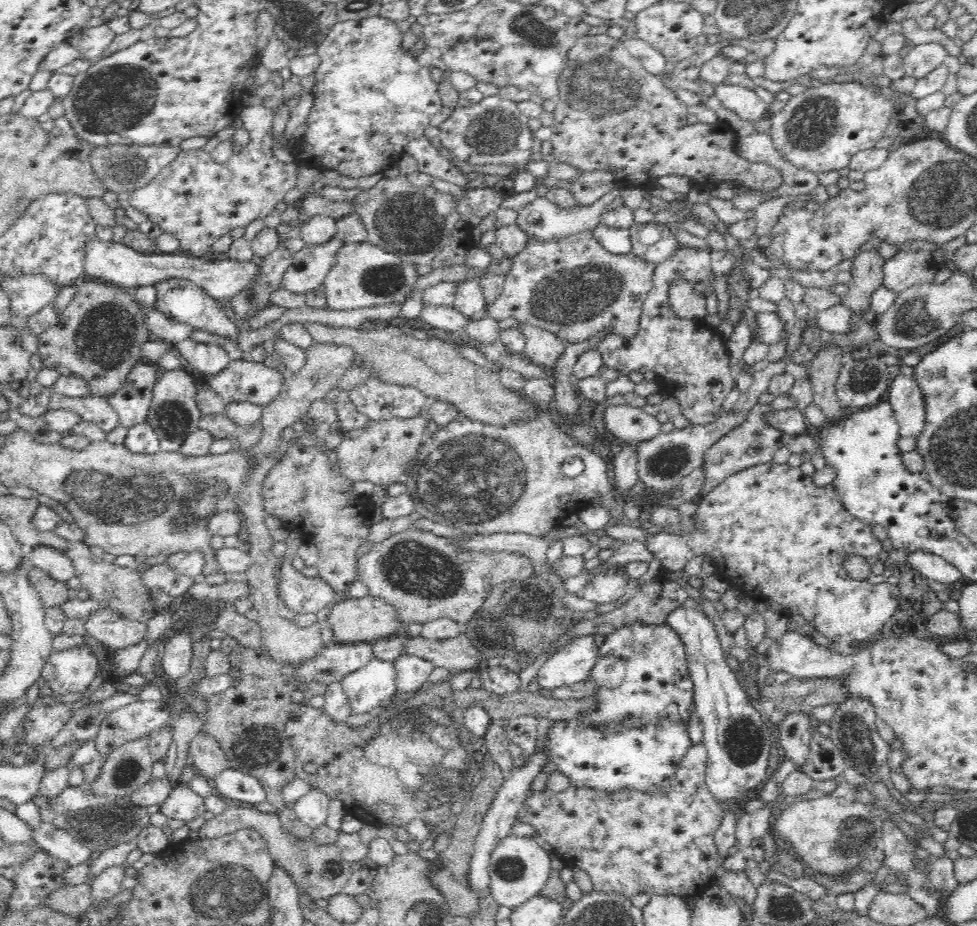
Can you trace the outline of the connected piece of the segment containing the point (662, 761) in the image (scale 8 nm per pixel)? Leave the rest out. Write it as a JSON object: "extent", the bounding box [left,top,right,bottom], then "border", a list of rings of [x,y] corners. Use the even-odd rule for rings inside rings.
{"extent":[545,714,693,797],"border":[[[625,714],[614,721],[581,720],[580,716],[570,720],[553,721],[545,743],[546,759],[556,764],[558,771],[566,776],[570,785],[577,788],[598,790],[605,794],[640,793],[648,797],[664,795],[671,788],[681,763],[693,746],[688,732],[689,722],[677,722],[669,716],[662,718],[635,718]]]}

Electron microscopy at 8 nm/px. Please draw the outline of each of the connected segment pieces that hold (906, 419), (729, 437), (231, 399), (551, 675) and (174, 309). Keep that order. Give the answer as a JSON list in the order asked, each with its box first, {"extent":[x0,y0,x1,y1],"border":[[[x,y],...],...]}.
[{"extent":[889,365,925,437],"border":[[[901,365],[900,373],[890,386],[889,402],[893,407],[894,416],[899,424],[899,436],[917,437],[925,425],[924,397],[920,387],[913,381],[913,368]]]},{"extent":[700,394,796,496],"border":[[[789,394],[776,397],[770,404],[756,404],[748,412],[745,421],[733,428],[726,436],[717,440],[704,456],[705,482],[701,488],[700,496],[704,496],[714,485],[722,482],[729,474],[748,468],[756,463],[765,463],[773,460],[775,452],[788,444],[786,434],[768,426],[763,419],[766,411],[770,409],[796,408],[796,405],[790,401]]]},{"extent":[205,359,283,406],"border":[[[232,359],[228,366],[218,374],[205,378],[210,390],[218,394],[228,404],[236,402],[250,402],[259,406],[266,406],[276,399],[281,390],[283,374],[267,362],[256,362],[251,359]]]},{"extent":[534,635,599,689],"border":[[[576,635],[560,645],[545,661],[534,680],[541,688],[555,689],[585,681],[599,656],[592,635]]]},{"extent":[154,278,241,342],"border":[[[172,278],[170,281],[154,285],[157,289],[155,309],[178,323],[194,328],[194,331],[204,331],[228,342],[238,342],[241,330],[226,316],[220,308],[218,300],[211,298],[203,289],[193,286],[192,282]]]}]

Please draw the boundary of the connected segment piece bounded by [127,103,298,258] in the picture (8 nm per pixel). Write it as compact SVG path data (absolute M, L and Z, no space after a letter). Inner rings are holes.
M253 103L244 107L239 118L250 134L250 142L240 152L232 153L228 162L219 163L204 149L180 150L174 160L165 166L154 180L127 195L132 207L148 214L148 220L156 223L164 232L172 233L180 241L179 252L198 258L211 257L211 247L216 240L229 234L234 228L247 227L258 218L264 218L282 202L286 192L297 183L298 167L279 161L272 155L272 124L274 108Z

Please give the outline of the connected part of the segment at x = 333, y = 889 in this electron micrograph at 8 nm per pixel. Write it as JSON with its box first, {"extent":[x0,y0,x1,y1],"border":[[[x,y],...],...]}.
{"extent":[198,803,353,899],"border":[[[230,803],[222,812],[208,819],[198,830],[200,838],[220,838],[227,834],[249,828],[260,833],[266,839],[268,850],[276,864],[291,872],[293,880],[299,889],[304,889],[306,895],[316,899],[329,899],[335,894],[342,893],[344,886],[352,877],[353,869],[351,864],[342,859],[341,850],[336,844],[316,844],[312,838],[310,840],[300,840],[293,838],[282,830],[281,820],[277,814],[264,813],[252,808],[243,808],[240,803]]]}

